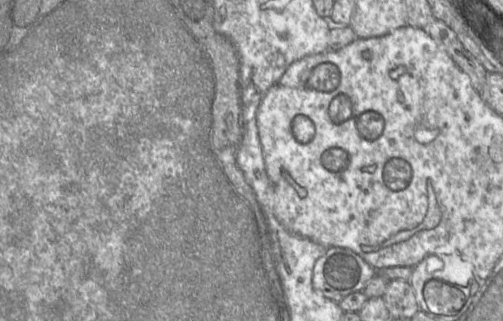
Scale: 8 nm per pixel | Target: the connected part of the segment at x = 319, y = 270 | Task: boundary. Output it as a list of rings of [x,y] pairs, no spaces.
[[[329,247],[314,264],[312,284],[317,292],[338,303],[347,295],[361,291],[375,276],[376,271],[354,251],[348,248]]]

